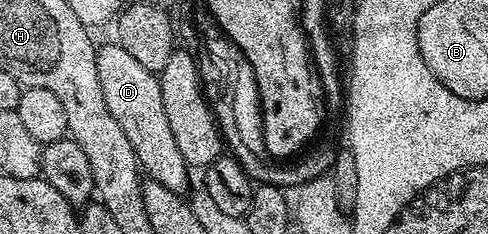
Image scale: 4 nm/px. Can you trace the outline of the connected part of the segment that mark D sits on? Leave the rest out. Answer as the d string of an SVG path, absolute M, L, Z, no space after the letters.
M118 42L100 45L96 54L96 68L99 84L103 91L103 100L118 120L123 134L136 152L136 158L144 173L165 188L182 193L190 174L189 167L179 152L179 146L172 135L167 112L163 106L161 82L154 74L139 62Z

